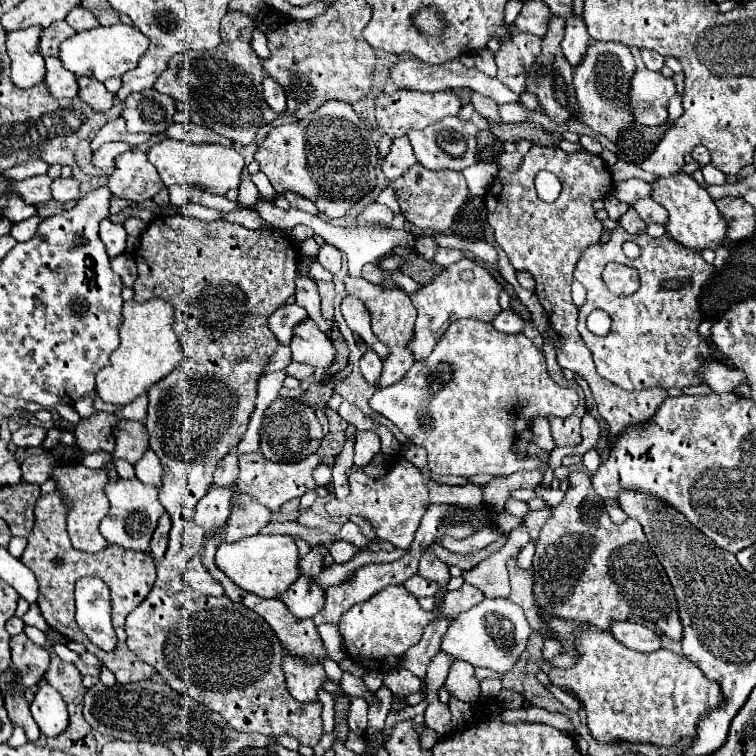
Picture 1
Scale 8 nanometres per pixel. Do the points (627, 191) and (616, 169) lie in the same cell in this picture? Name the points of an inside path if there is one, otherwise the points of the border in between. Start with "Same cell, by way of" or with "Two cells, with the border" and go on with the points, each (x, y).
Two cells, with the border (615, 184), (622, 183), (623, 181), (632, 178), (643, 179), (644, 181), (648, 181), (648, 183), (652, 184)

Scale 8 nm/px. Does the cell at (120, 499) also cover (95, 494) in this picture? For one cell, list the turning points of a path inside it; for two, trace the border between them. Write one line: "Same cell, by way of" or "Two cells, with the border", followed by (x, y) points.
Two cells, with the border (108, 544), (104, 535), (100, 532), (99, 525), (110, 511), (110, 502), (108, 502), (108, 497), (105, 493), (105, 487), (109, 482)

